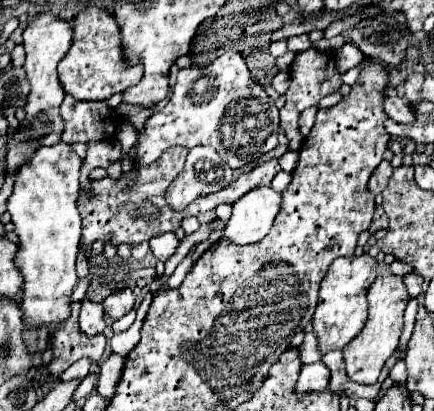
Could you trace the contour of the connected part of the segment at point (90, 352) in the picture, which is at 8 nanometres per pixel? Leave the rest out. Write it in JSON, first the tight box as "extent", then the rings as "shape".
{"extent":[48,302,106,376],"shape":[[[82,302],[72,304],[72,316],[62,322],[50,336],[50,346],[54,352],[52,362],[48,364],[48,372],[54,376],[60,376],[70,364],[74,364],[80,358],[90,358],[92,362],[98,362],[104,346],[106,346],[106,336],[96,334],[96,336],[86,336],[82,334],[78,326],[78,314],[80,314]]]}

